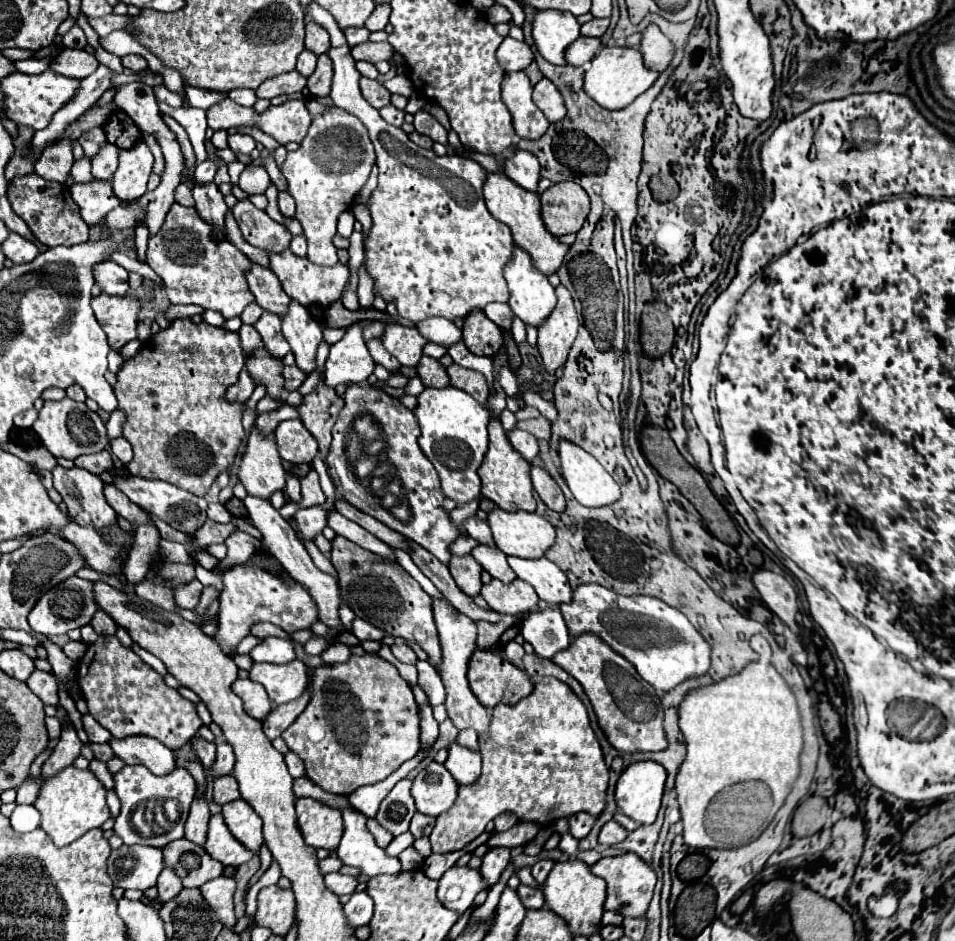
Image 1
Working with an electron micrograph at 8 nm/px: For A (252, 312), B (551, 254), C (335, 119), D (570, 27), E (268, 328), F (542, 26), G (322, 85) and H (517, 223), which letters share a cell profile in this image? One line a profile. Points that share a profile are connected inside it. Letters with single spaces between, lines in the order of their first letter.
A
B H
C
D F
E
G

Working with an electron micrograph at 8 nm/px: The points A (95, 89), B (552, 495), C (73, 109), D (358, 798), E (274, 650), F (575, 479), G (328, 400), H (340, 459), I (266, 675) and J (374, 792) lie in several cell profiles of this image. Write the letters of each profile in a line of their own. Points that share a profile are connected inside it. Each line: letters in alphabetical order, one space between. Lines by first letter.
A C
B
D J
E
F
G
H
I

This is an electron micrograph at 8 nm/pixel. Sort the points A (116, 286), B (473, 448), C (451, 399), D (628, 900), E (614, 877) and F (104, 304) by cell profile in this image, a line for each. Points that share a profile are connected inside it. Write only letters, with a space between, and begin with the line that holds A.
A
B C
D E
F

